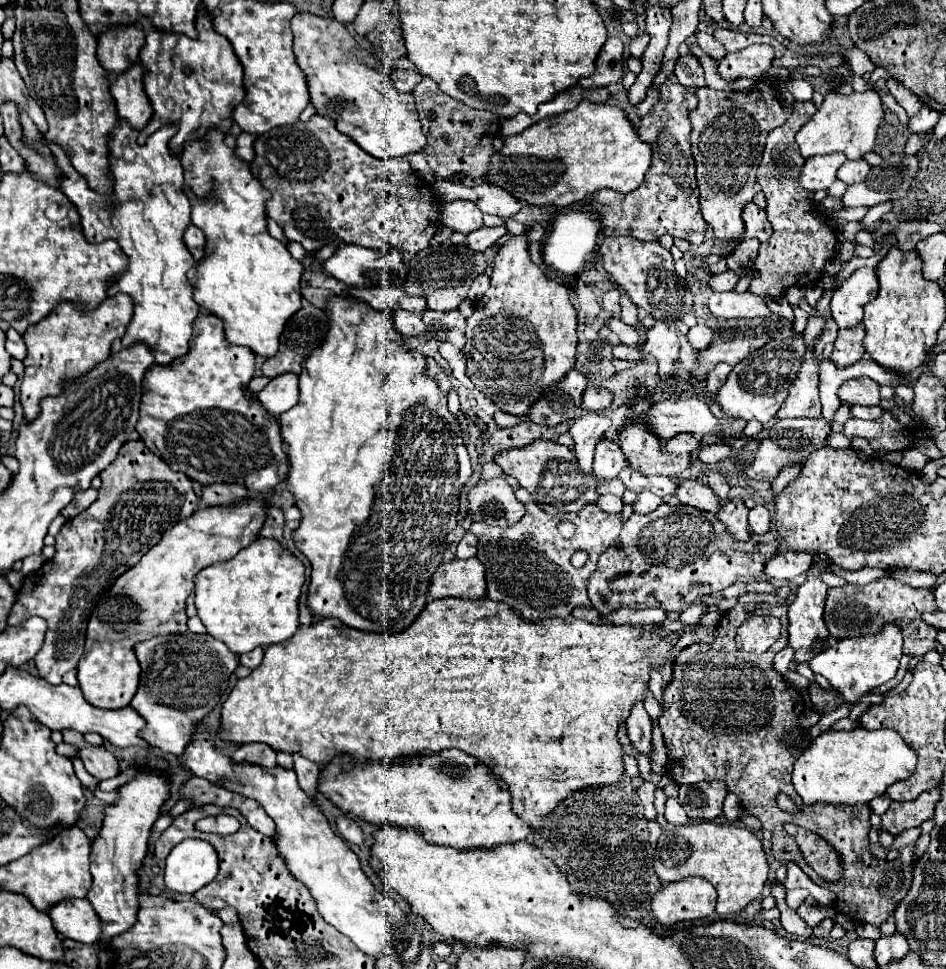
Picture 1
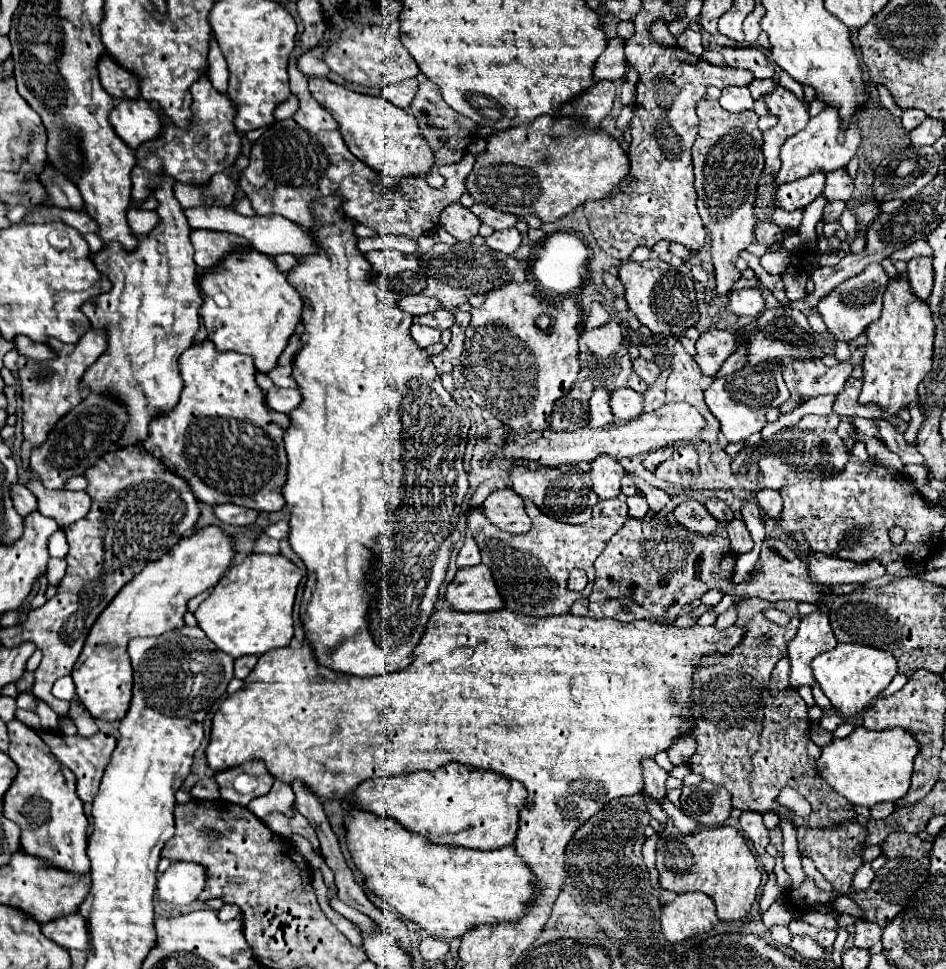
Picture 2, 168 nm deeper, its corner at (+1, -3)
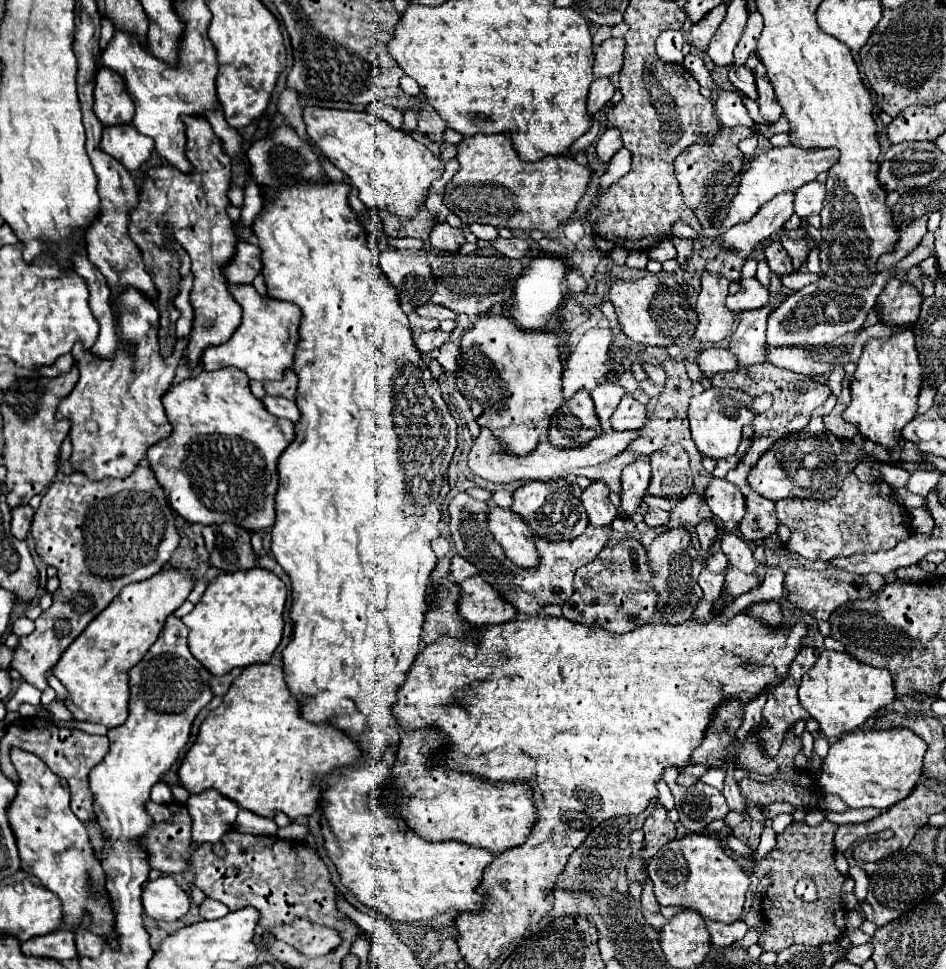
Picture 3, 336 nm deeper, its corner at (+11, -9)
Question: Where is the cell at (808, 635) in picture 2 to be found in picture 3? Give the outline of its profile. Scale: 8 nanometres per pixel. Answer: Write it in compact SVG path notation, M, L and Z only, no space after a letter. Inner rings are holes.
M810 646L802 648L802 650L798 652L798 656L794 658L794 662L792 662L792 666L790 666L790 670L788 670L788 676L776 686L776 690L772 688L772 692L768 692L768 702L766 702L766 706L764 706L764 710L762 710L762 718L764 718L766 724L762 724L762 726L756 730L756 736L760 738L760 742L762 742L762 746L764 746L764 752L766 752L766 756L770 756L770 758L774 758L774 756L778 754L778 750L780 750L780 746L782 746L782 742L784 742L784 736L788 734L788 730L790 730L798 720L808 720L808 718L810 718L810 716L806 714L806 710L800 706L798 686L800 686L800 680L802 680L804 672L810 670L816 660L818 660L816 648L810 648Z

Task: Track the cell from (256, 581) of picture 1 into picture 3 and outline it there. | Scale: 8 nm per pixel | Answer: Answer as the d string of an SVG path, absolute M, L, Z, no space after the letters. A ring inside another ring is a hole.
M252 568L248 572L220 574L208 584L194 610L182 618L190 628L188 646L192 656L214 676L224 676L232 668L270 662L282 640L286 596L288 590L284 582L270 570Z

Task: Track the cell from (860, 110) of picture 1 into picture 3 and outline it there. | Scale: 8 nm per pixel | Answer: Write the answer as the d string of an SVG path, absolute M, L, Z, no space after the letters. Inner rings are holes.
M788 144L784 148L770 148L766 152L760 152L760 154L752 156L750 168L742 174L738 192L736 192L734 200L730 202L726 218L722 218L720 226L724 230L728 230L728 228L736 226L738 222L750 220L762 208L762 204L770 202L776 194L796 192L800 186L816 180L816 176L820 172L826 172L836 160L838 160L838 150L834 150L834 148L828 148L828 150L800 150L792 144Z

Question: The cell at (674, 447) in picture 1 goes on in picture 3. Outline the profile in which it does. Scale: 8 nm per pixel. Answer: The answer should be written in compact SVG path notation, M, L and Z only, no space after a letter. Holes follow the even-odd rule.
M642 458L634 464L628 464L622 472L622 490L620 490L620 512L630 516L642 504L642 496L648 490L650 464L648 458Z

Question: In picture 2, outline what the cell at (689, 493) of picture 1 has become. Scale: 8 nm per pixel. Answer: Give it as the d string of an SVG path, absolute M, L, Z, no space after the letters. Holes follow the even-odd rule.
M686 498L684 502L680 502L674 508L674 516L688 530L694 530L700 534L714 534L716 532L716 524L718 524L716 518L696 498Z

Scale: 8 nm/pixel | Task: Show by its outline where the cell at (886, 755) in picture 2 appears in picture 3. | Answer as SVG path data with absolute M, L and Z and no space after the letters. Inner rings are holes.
M892 728L892 730L856 730L850 734L844 734L840 740L836 740L828 756L822 762L822 774L820 774L820 788L824 792L840 796L850 808L864 808L872 806L878 810L886 810L894 806L896 802L904 800L912 788L922 778L922 758L926 752L926 742L916 736L908 728Z

